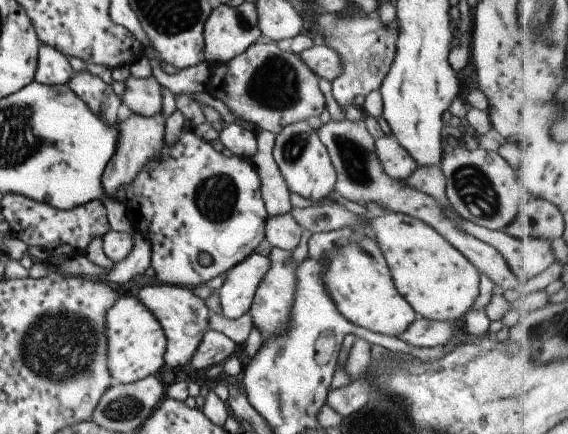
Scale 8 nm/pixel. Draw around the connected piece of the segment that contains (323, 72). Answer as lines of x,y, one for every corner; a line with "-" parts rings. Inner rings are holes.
315,41
311,48
303,49
296,55
317,78
331,82
339,76
341,70
339,57
320,42

